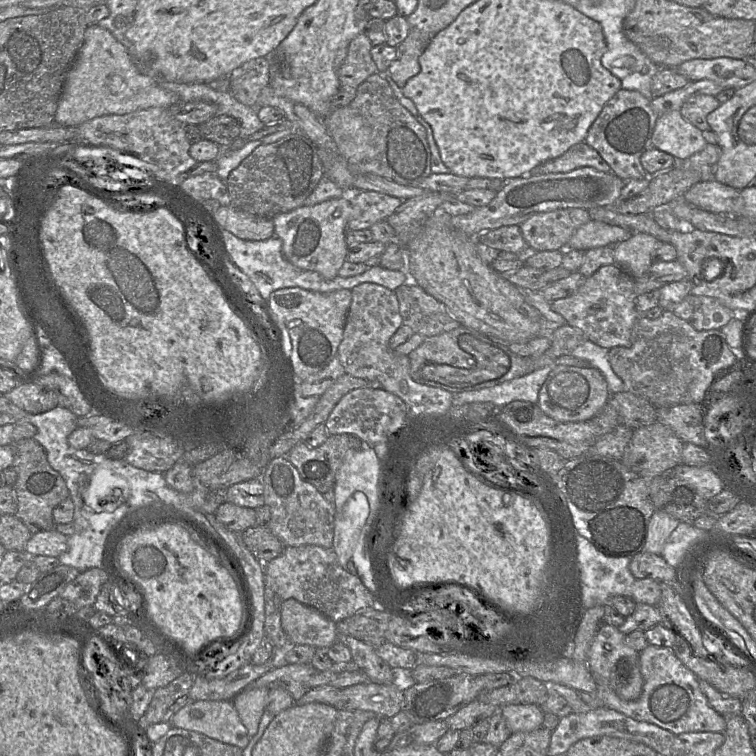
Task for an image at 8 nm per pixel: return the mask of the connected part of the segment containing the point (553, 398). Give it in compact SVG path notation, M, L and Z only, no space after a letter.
M553 364L540 389L537 404L544 414L556 421L583 422L596 416L609 398L607 382L598 369Z

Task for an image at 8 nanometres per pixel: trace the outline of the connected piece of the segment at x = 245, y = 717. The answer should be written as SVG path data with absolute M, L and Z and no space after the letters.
M266 687L245 688L232 700L249 738L258 730L260 719L266 709L269 691Z

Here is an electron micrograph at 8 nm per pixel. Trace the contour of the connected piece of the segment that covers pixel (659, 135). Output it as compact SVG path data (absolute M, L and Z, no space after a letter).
M675 110L658 116L652 134L652 144L656 149L673 156L678 162L698 153L704 149L707 143L707 136L685 120L680 111Z

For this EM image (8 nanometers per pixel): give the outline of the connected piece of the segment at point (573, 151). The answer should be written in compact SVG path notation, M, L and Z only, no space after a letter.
M583 141L582 143L572 146L562 156L538 165L532 170L531 174L567 173L583 167L592 167L605 173L611 172L610 166L604 161L600 154Z

